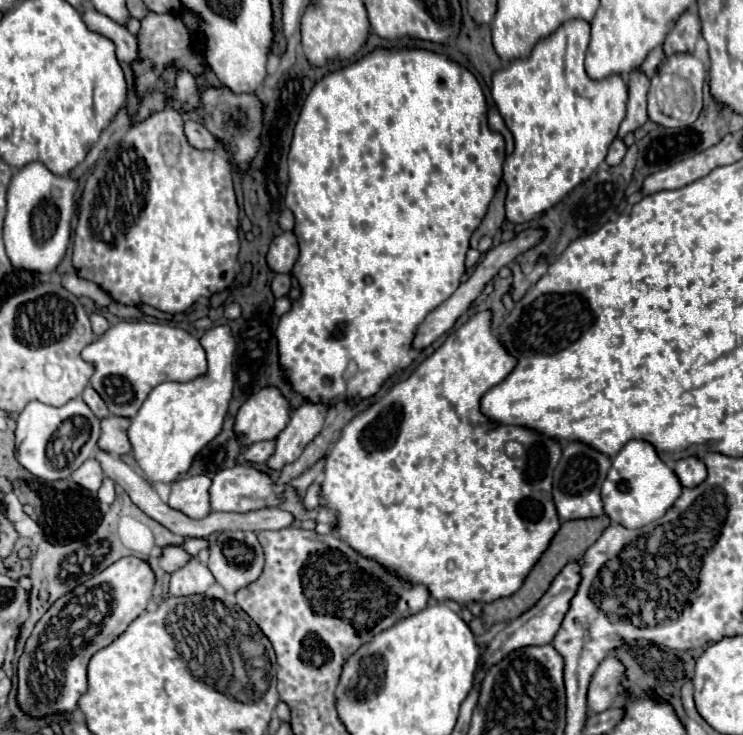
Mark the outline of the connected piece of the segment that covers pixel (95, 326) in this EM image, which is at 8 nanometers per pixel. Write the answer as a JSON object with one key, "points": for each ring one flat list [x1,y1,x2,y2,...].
{"points":[[92,313,90,315,90,321,92,321,92,331,94,331,96,337,102,337,108,331,108,327,110,327,108,321,100,313]]}

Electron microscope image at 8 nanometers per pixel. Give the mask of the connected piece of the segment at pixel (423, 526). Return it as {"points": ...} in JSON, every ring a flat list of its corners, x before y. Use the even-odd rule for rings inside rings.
{"points":[[488,309,478,311,460,329,452,331,448,335,448,339,430,357,426,357,408,379,396,383,384,397,374,401,366,411,358,413,344,427,340,441,334,445,334,449,326,457,322,495,324,495,324,505,328,509,340,513,340,517,336,521,336,533,348,545,352,545,352,549,356,549,358,553,364,553,364,557,372,557,374,561,380,561,386,569,396,569,396,573,400,573,400,577,408,577,408,581,426,585,432,593,432,599,436,599,436,601,452,599,460,605,470,603,470,601,490,603,494,599,516,593,560,527,558,511,556,511,556,505,552,499,552,473,562,455,560,441,556,441,536,429,530,429,530,427,504,425,504,423,492,421,490,417,480,413,480,399,484,397,484,393,490,387,502,383,502,379,506,379,514,367,516,367,516,359,508,353,506,345,498,339,498,335,492,333,492,311,488,311],[508,441,518,441,524,447,526,455,518,457,518,459,510,459,504,451]]}

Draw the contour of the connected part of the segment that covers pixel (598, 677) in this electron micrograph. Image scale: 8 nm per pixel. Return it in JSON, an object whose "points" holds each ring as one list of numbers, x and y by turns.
{"points":[[608,655,600,663,588,687,588,711,590,713,602,713,614,705,614,701,620,695,618,685,620,685,622,675,624,675,624,667,616,657]]}

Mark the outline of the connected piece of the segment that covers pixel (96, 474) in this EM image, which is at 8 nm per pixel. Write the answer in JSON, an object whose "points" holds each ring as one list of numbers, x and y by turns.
{"points":[[88,459,80,469,76,469,76,473,72,473,72,479,86,491,96,493,104,481,104,471,96,459]]}

